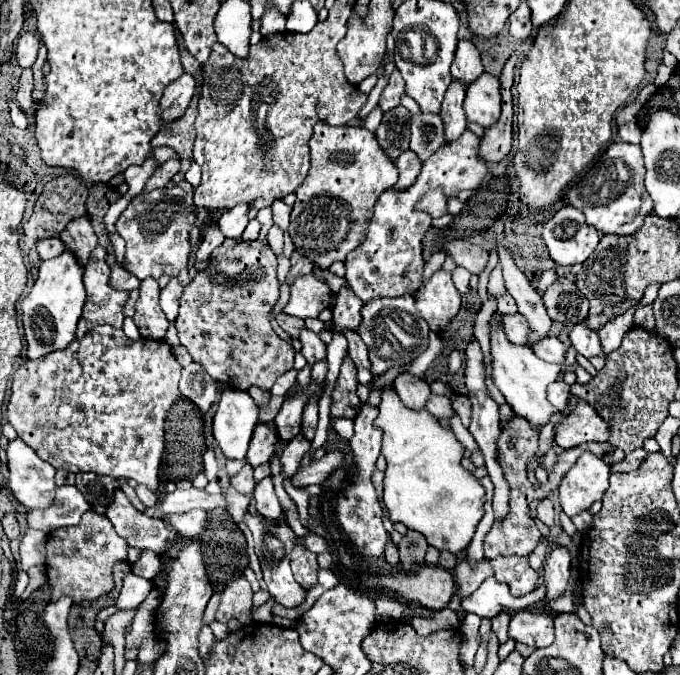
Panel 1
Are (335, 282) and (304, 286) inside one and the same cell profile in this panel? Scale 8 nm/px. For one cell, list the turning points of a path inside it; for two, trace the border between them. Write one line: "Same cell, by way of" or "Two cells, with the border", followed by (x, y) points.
Two cells, with the border (323, 278), (325, 282), (329, 284), (331, 292)

